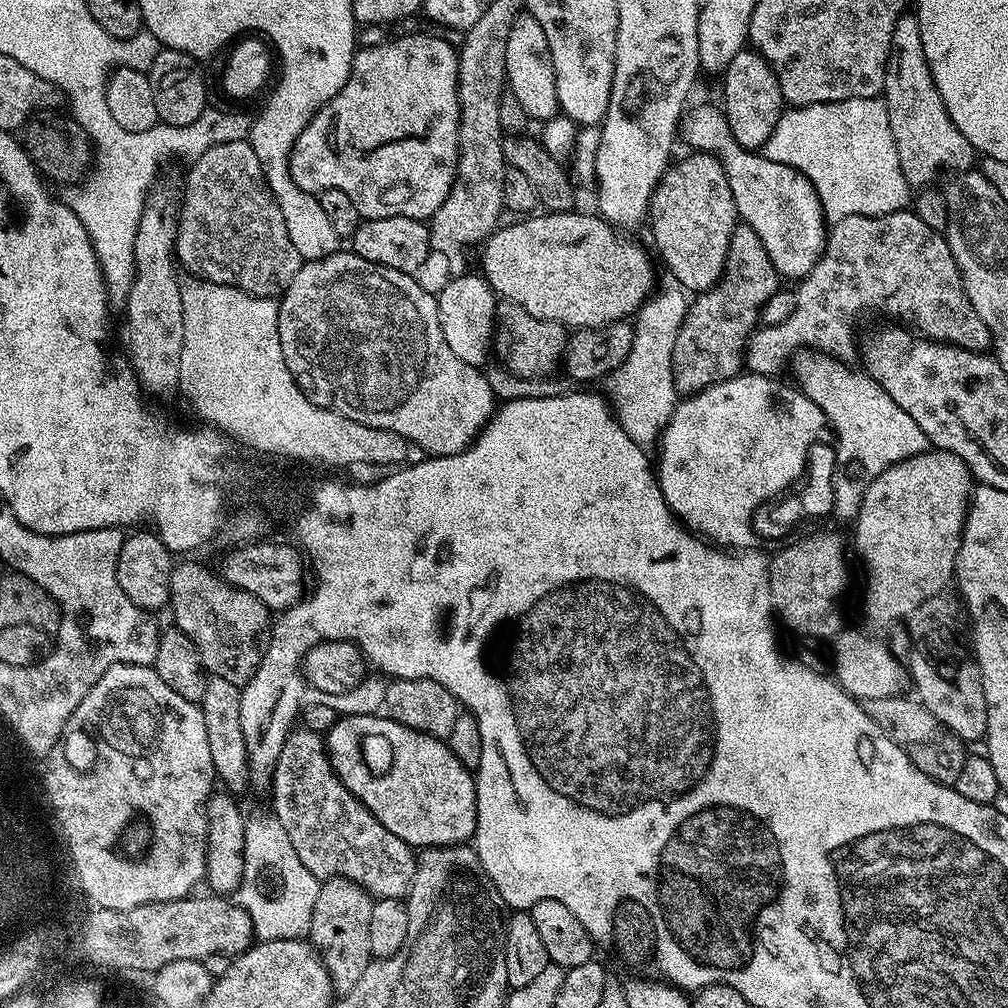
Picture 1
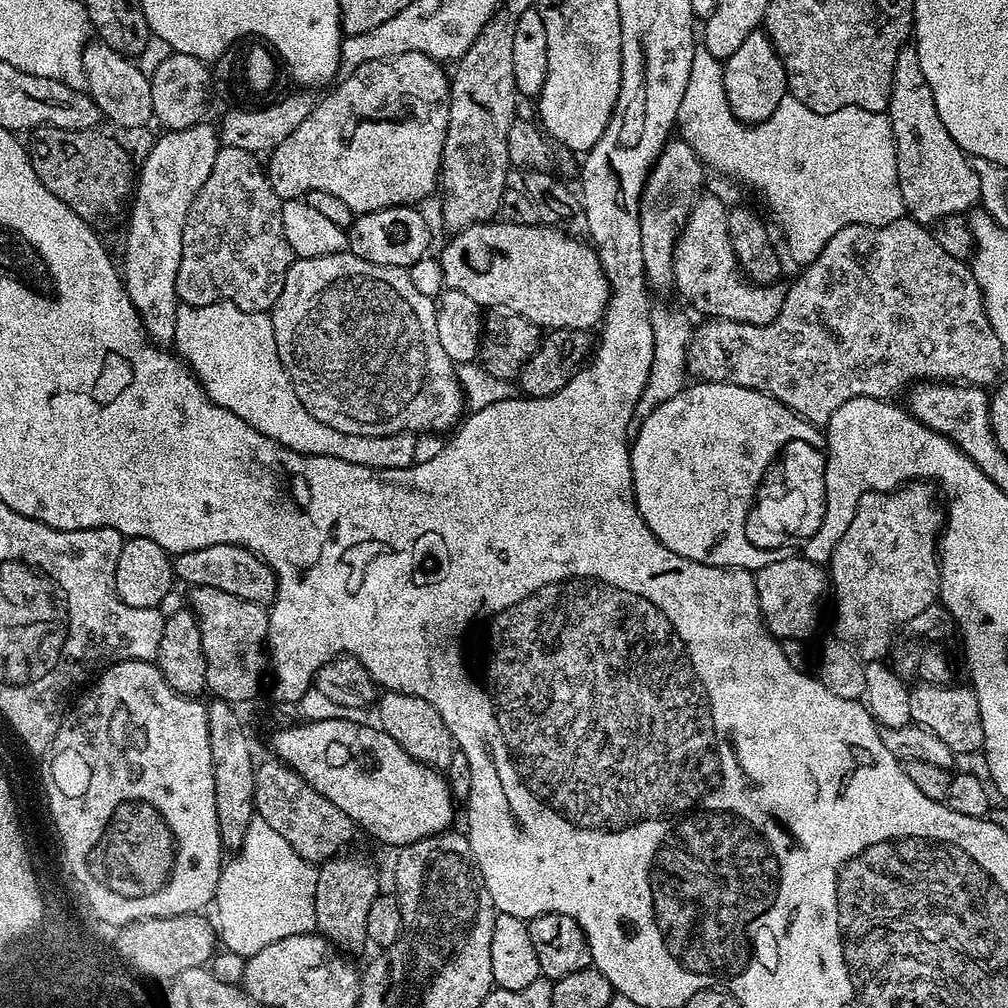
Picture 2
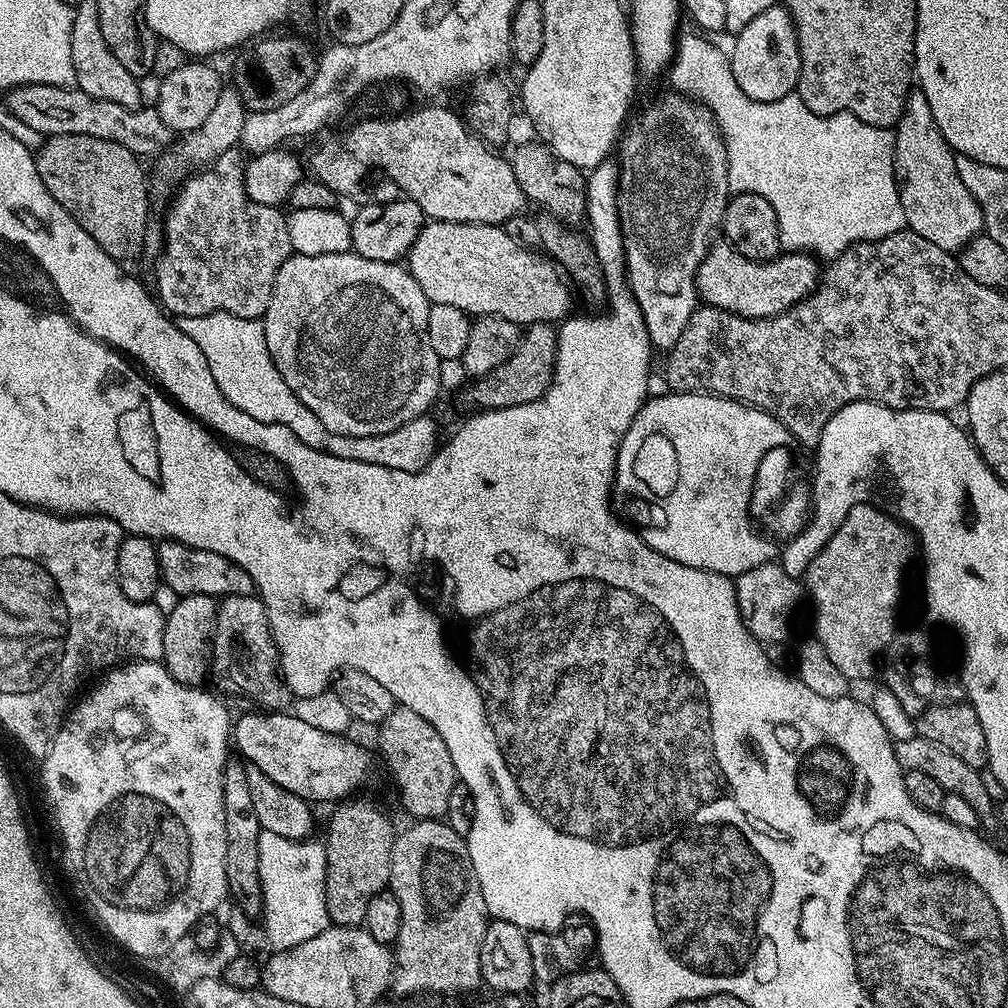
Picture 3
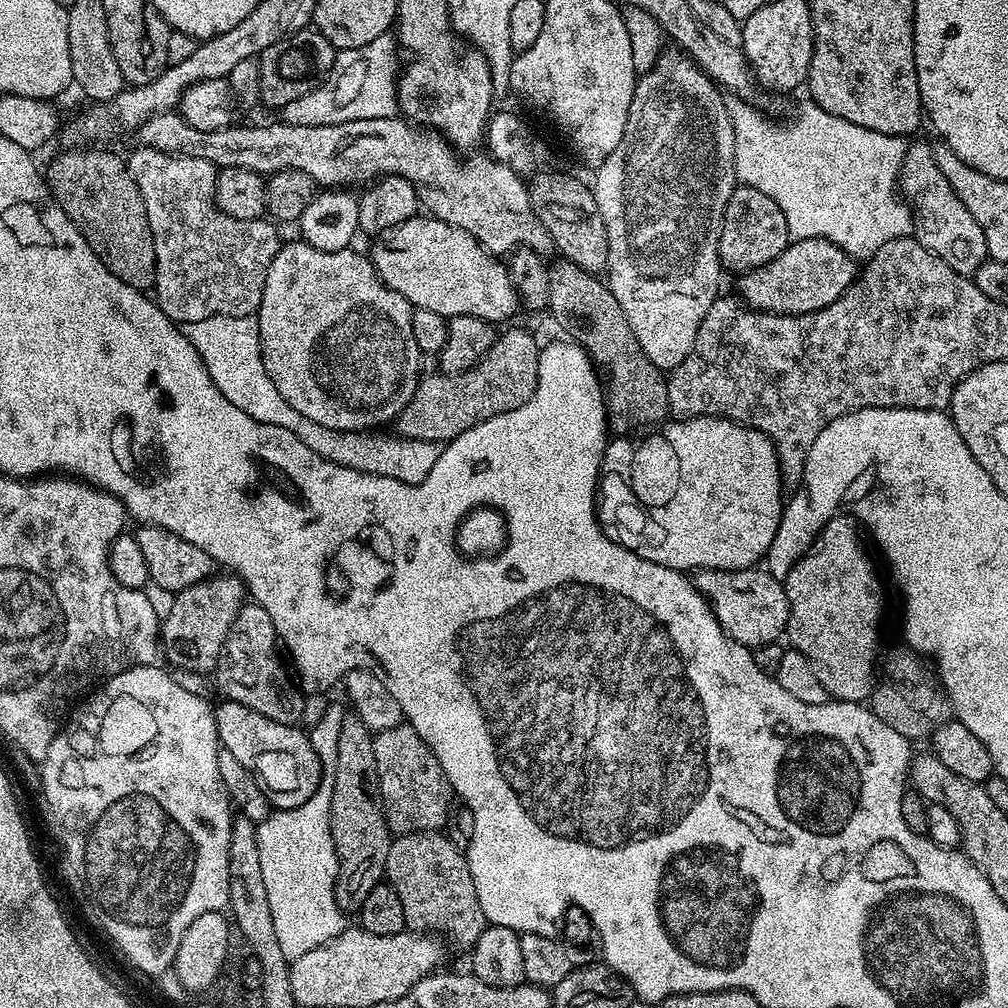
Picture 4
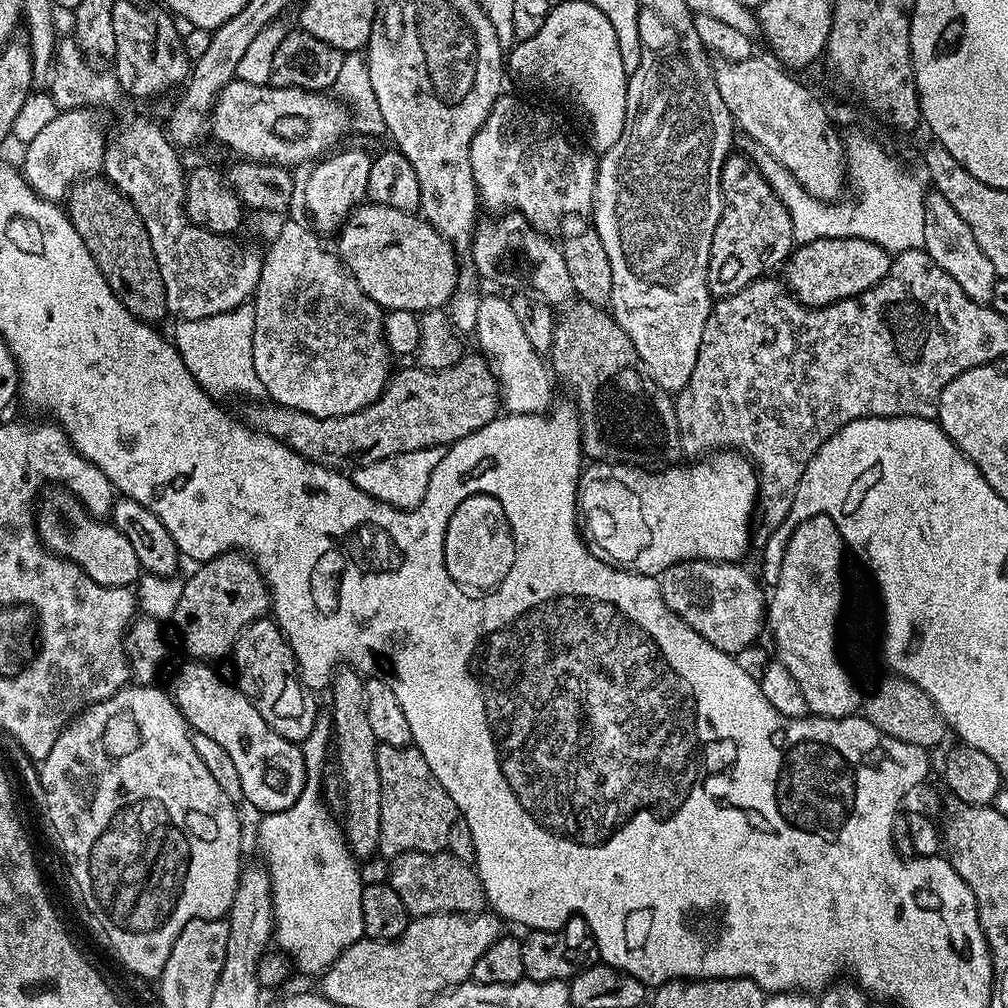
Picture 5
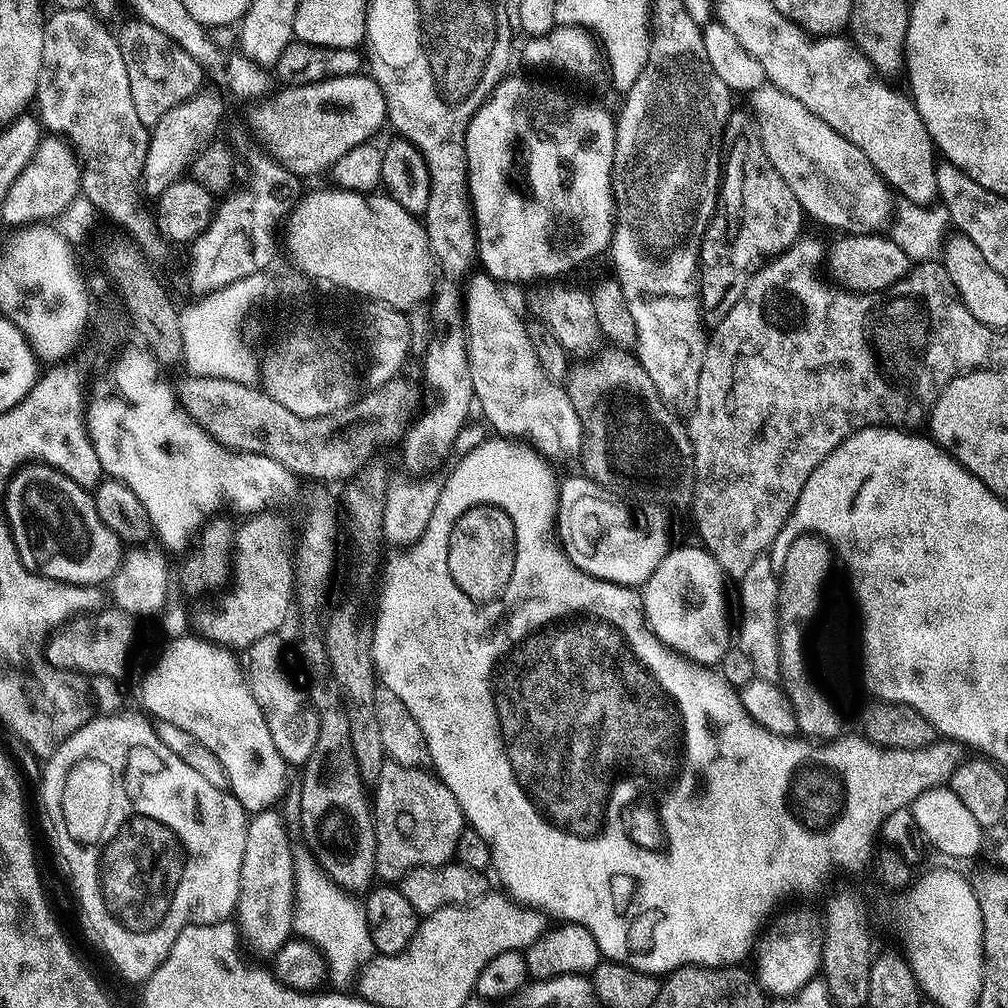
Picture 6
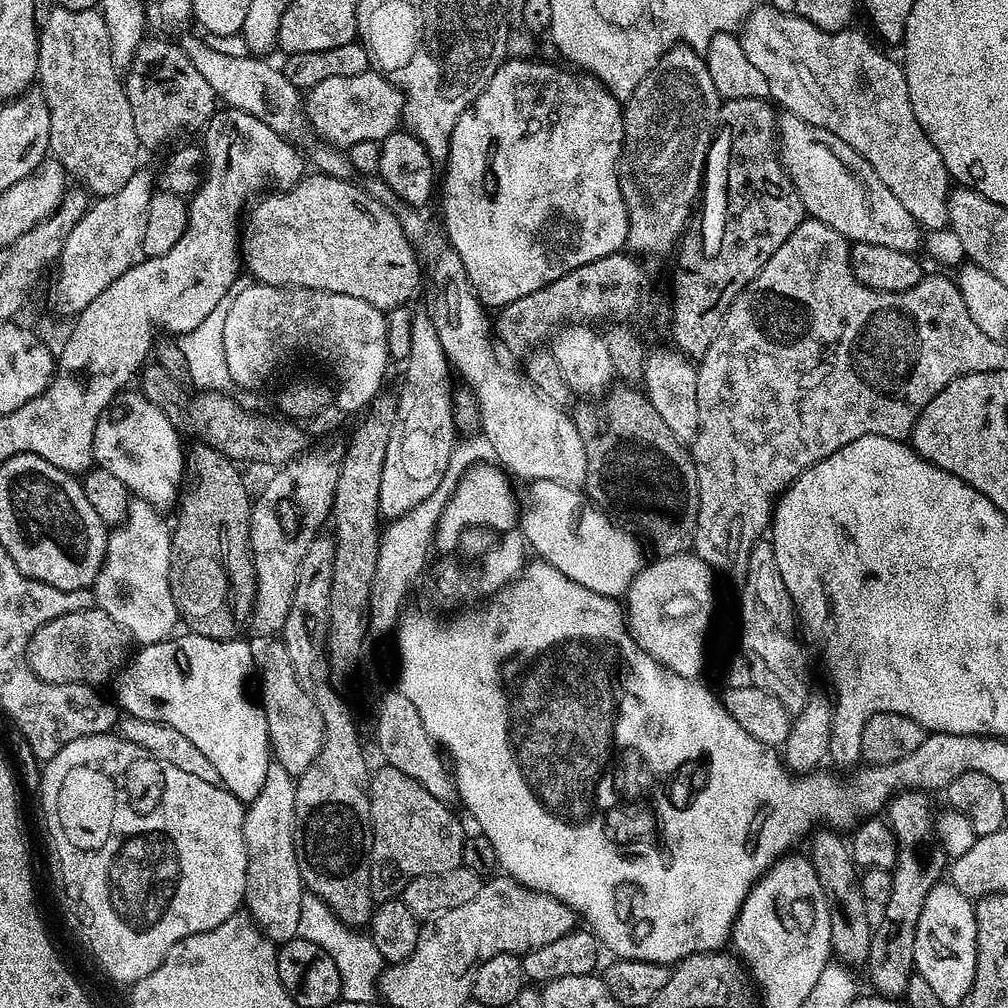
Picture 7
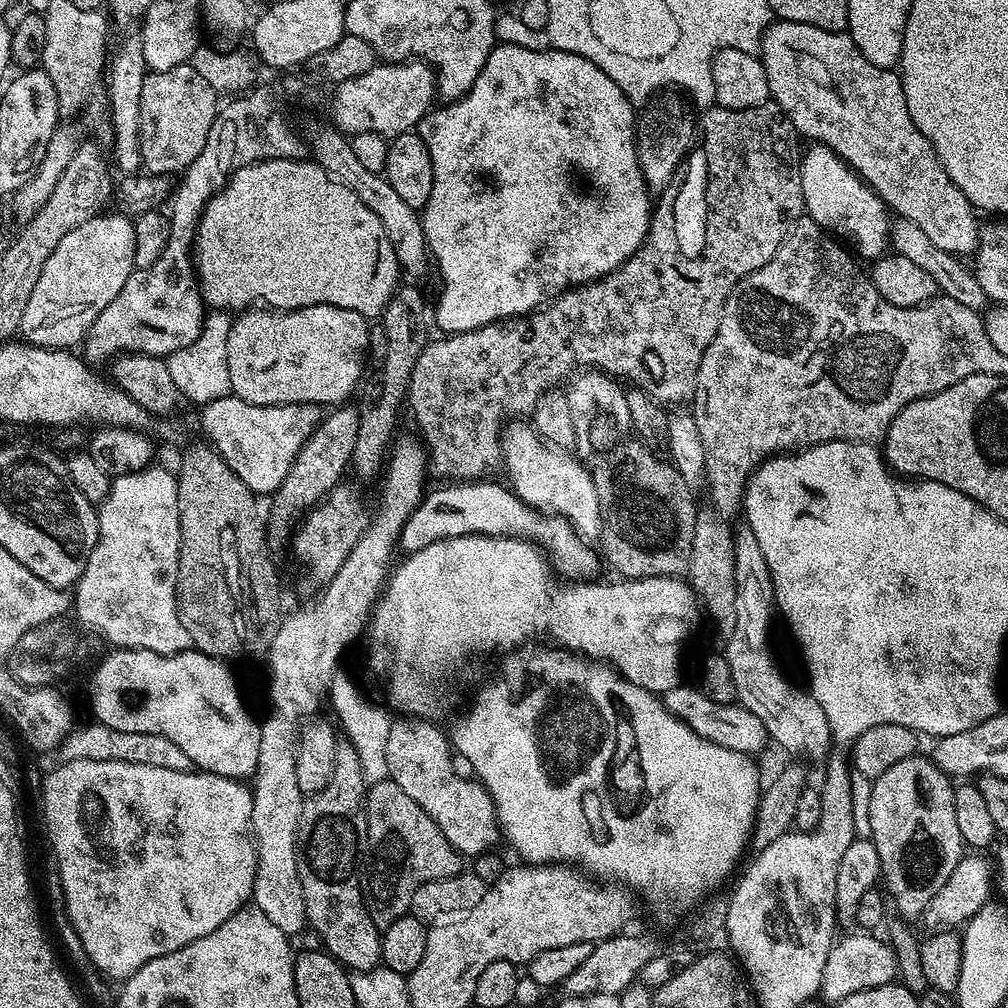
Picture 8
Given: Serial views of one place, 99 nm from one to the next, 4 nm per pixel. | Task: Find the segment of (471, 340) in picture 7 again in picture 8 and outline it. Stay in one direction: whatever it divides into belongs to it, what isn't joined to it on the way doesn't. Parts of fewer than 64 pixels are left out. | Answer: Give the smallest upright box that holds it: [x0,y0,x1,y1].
[500,421,604,541]

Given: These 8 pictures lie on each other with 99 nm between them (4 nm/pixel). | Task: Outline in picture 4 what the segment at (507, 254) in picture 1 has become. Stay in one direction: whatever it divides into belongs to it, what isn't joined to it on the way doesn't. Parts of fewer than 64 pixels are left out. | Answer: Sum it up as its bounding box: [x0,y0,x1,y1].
[370,214,521,322]

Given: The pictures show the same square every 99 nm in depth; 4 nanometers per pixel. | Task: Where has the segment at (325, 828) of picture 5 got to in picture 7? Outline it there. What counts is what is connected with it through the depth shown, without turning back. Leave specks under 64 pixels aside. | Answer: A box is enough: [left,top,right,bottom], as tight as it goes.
[298,894,386,1005]

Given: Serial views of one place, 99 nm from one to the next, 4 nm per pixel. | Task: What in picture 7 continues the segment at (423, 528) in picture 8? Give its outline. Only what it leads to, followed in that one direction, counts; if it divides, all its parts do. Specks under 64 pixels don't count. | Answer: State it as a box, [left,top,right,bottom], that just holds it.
[522,480,646,598]

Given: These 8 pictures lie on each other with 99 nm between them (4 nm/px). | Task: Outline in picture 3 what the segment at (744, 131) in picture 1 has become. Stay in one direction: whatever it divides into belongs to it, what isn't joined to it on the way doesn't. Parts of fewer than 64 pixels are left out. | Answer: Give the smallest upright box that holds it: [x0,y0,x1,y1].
[730,3,800,102]

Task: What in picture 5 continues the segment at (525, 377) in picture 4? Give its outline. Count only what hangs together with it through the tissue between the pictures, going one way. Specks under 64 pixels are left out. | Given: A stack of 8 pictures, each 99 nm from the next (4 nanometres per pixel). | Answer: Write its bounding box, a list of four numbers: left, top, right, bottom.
[244,354,502,470]

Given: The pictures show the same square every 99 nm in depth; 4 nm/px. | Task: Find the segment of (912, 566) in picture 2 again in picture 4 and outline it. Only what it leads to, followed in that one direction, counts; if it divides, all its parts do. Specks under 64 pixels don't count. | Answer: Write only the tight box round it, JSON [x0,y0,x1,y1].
[782,514,880,702]

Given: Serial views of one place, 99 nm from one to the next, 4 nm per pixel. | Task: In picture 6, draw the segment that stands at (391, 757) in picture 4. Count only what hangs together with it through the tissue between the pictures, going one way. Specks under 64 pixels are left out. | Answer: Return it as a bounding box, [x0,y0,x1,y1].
[374,759,466,882]

